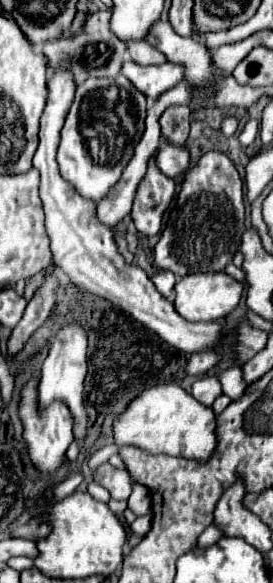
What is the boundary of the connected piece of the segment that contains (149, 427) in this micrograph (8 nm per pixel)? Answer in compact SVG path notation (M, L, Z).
M168 382L142 390L126 406L126 410L114 418L112 430L116 446L134 444L154 454L204 460L212 454L212 448L216 446L214 426L216 426L216 416L210 408L194 400L182 386Z

